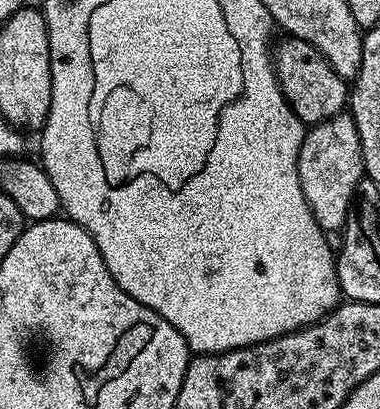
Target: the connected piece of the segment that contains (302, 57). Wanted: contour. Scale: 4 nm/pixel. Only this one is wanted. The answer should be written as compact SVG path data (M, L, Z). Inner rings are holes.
M286 40L286 43L276 50L276 81L290 109L303 124L317 124L333 118L343 111L348 102L347 83L325 58L306 42Z

